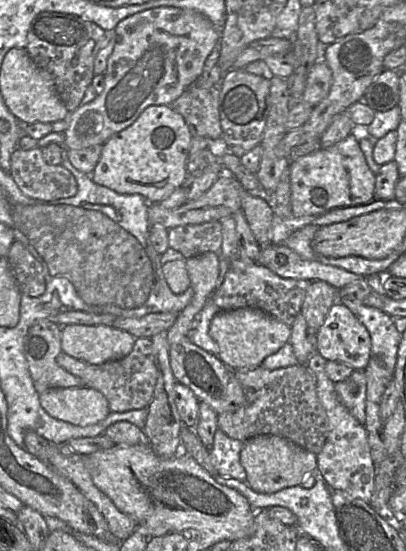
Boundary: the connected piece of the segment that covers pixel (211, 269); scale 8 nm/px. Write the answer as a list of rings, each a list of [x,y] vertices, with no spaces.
[[[206,252],[185,261],[193,296],[188,305],[178,313],[173,326],[166,332],[169,345],[178,343],[184,336],[188,335],[192,321],[202,311],[218,287],[221,265],[219,253]]]

